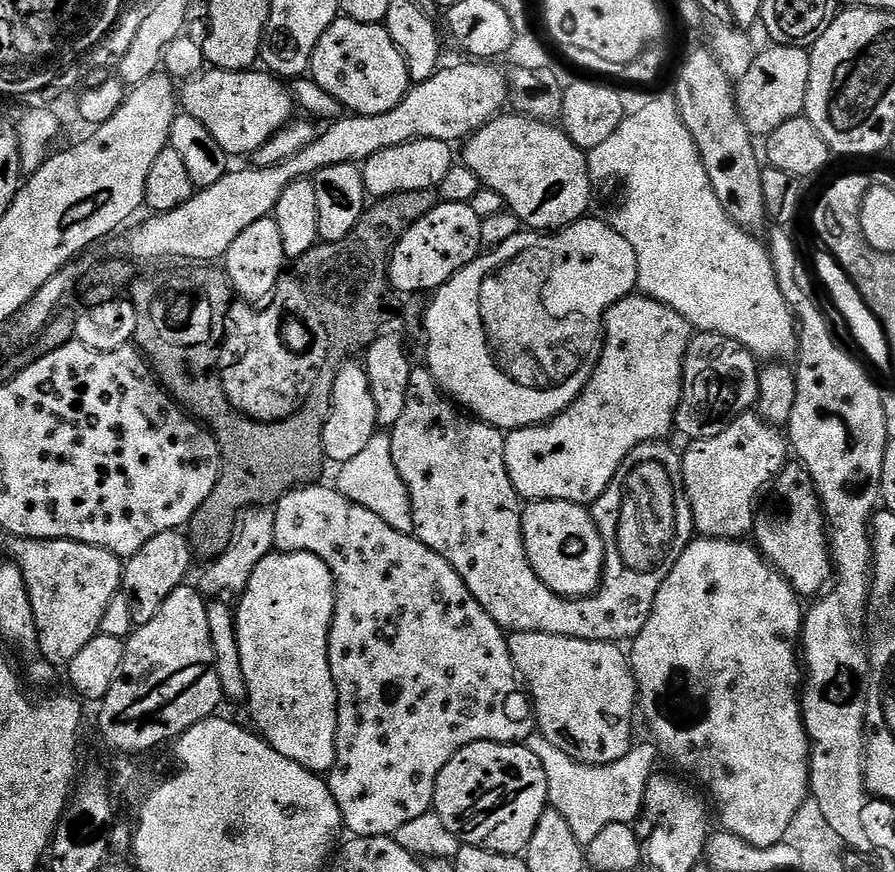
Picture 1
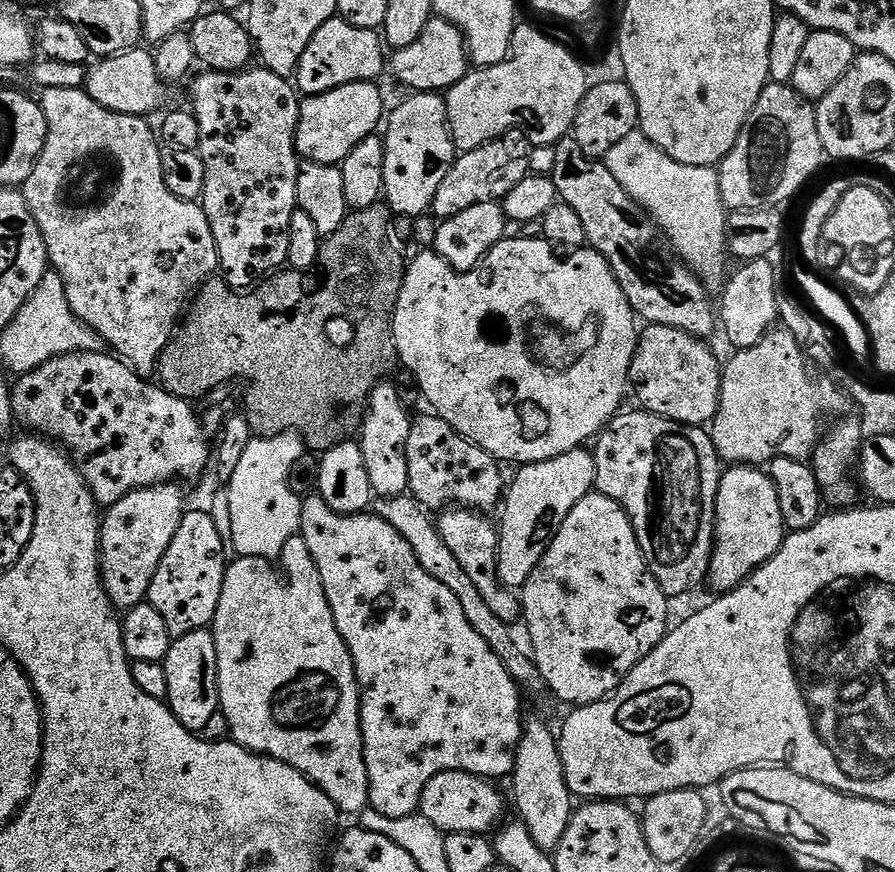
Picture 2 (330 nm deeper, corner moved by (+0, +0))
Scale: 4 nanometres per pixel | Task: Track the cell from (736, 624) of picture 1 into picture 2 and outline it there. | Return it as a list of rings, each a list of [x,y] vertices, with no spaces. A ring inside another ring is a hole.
[[[756,466],[729,467],[717,486],[715,540],[707,583],[713,584],[717,593],[731,592],[778,554],[785,535],[782,506],[778,506],[778,490],[772,477]]]

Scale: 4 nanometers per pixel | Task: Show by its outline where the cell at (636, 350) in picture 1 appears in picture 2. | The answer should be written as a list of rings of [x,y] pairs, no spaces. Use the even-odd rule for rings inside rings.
[[[587,447],[550,458],[546,462],[523,465],[516,477],[511,477],[502,500],[504,517],[498,520],[500,548],[496,551],[500,583],[505,589],[523,589],[534,574],[538,562],[546,554],[548,543],[556,537],[557,530],[566,522],[570,510],[593,491],[596,482],[596,458]]]

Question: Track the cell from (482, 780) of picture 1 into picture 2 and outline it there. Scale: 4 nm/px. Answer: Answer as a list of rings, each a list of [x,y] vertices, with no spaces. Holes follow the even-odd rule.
[[[443,772],[434,778],[422,790],[419,815],[430,818],[434,826],[447,834],[449,832],[479,832],[488,834],[501,823],[504,812],[504,800],[491,779],[465,772]]]

